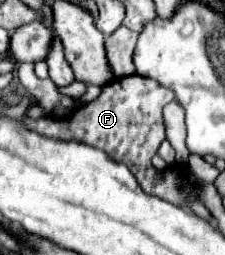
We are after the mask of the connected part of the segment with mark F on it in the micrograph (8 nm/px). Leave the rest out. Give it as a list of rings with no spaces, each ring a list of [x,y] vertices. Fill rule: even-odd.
[[[129,75],[125,79],[113,79],[109,85],[103,87],[103,93],[99,99],[79,107],[71,117],[67,119],[25,119],[27,127],[33,127],[35,131],[41,131],[43,135],[55,135],[57,139],[65,141],[83,141],[85,145],[97,147],[105,151],[113,161],[123,163],[129,167],[129,171],[135,175],[137,183],[143,191],[149,195],[157,195],[169,203],[181,205],[179,195],[189,195],[189,199],[195,199],[193,189],[187,187],[187,183],[181,183],[177,175],[161,173],[151,165],[151,157],[157,153],[161,141],[165,139],[165,127],[163,127],[163,115],[161,109],[173,101],[173,91],[157,83],[155,79],[141,77],[141,75]]]

